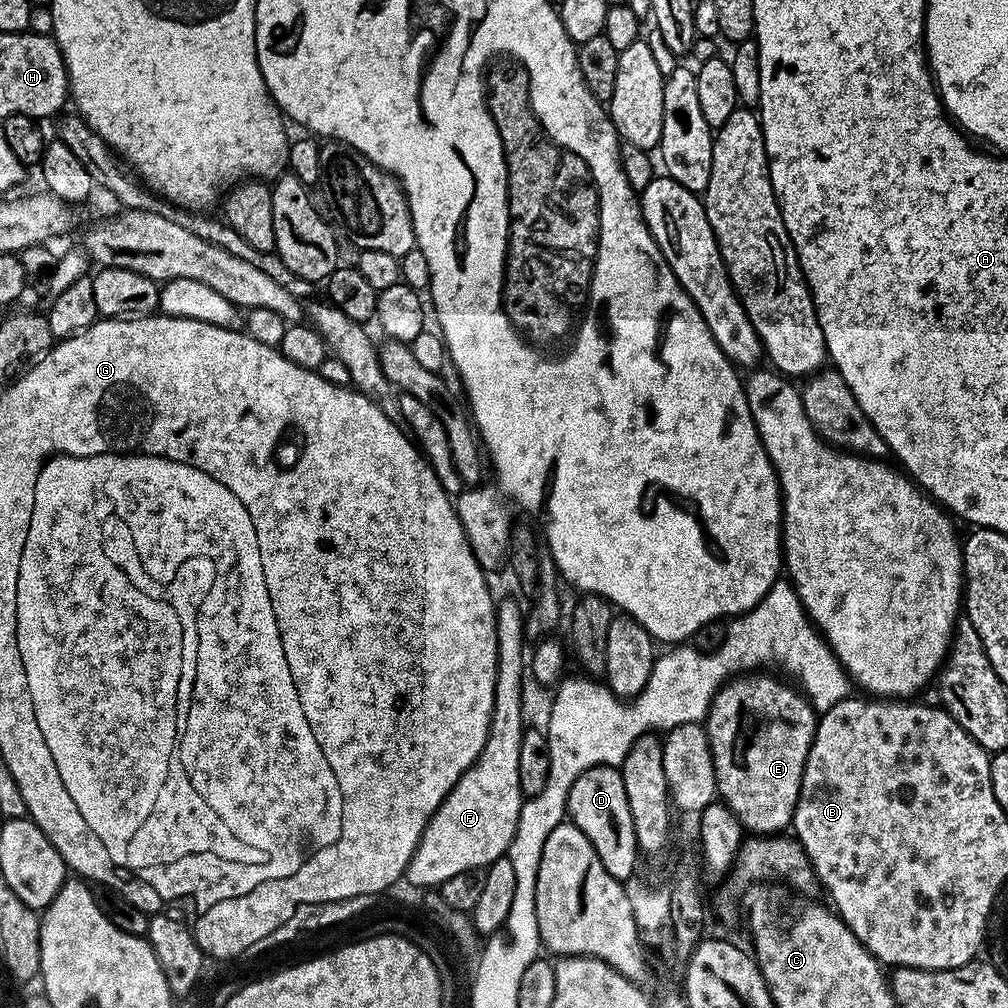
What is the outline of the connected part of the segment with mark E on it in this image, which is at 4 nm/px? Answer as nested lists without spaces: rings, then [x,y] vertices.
[[[741,674],[735,678],[729,679],[727,684],[723,684],[722,687],[716,691],[716,696],[712,699],[711,706],[708,707],[708,714],[706,717],[708,741],[710,742],[710,750],[714,758],[716,791],[719,799],[737,816],[742,828],[752,834],[780,834],[791,825],[792,815],[796,809],[798,794],[802,786],[802,774],[806,766],[806,758],[810,754],[810,746],[812,745],[814,734],[816,733],[816,721],[818,719],[816,709],[812,707],[807,696],[805,696],[799,688],[793,686],[791,683],[785,682],[779,675],[776,675],[777,677],[768,675],[772,674]]]

